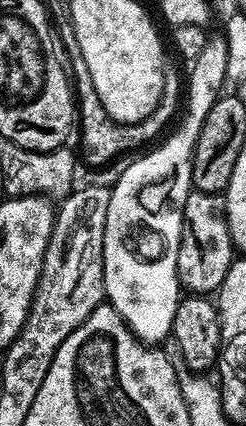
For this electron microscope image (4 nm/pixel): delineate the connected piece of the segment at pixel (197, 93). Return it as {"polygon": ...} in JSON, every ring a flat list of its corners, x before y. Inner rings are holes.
{"polygon":[[223,37,208,38,205,49,201,53,201,57,197,57,190,64,191,72,185,75,185,110,178,116,177,122,170,128,168,137,164,143,156,142,150,149,144,150,140,159,135,159,126,164,124,172,121,173,119,179,114,186,111,187,111,196,109,197,109,213,105,213,105,241,103,242,103,294,106,302,110,303,113,309,117,309,117,313,121,313,121,317,129,325,129,329,139,338,142,343,148,345,162,344,162,339,172,334,171,326,175,320,177,313,177,305,181,298,181,288,179,286,179,278,177,277,177,253,181,245,181,237,183,236,183,210,185,209,185,201,191,196,193,190,191,185,191,159,195,155,195,146,197,145,197,137,201,133,201,125,205,125,205,117,209,113,209,109,213,109,213,105,219,100,221,92,224,90,223,83,228,82,226,73,226,41]]}

